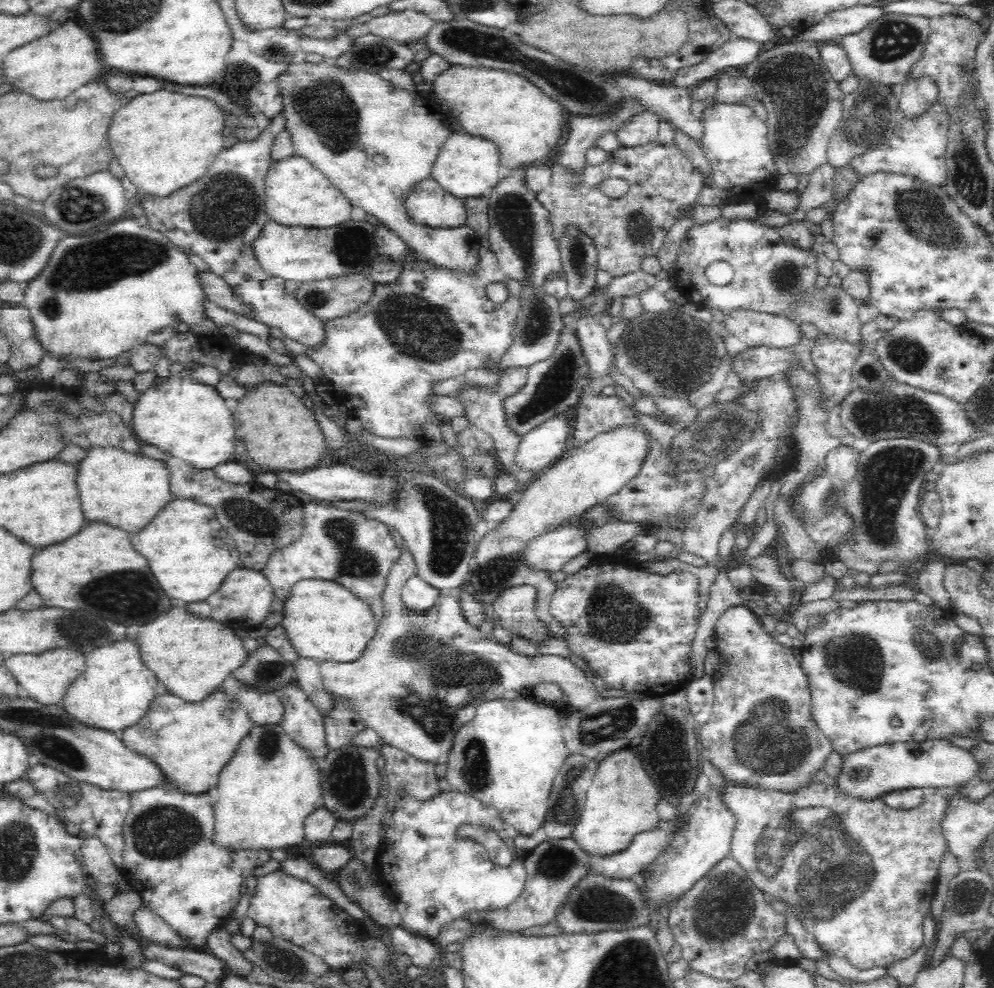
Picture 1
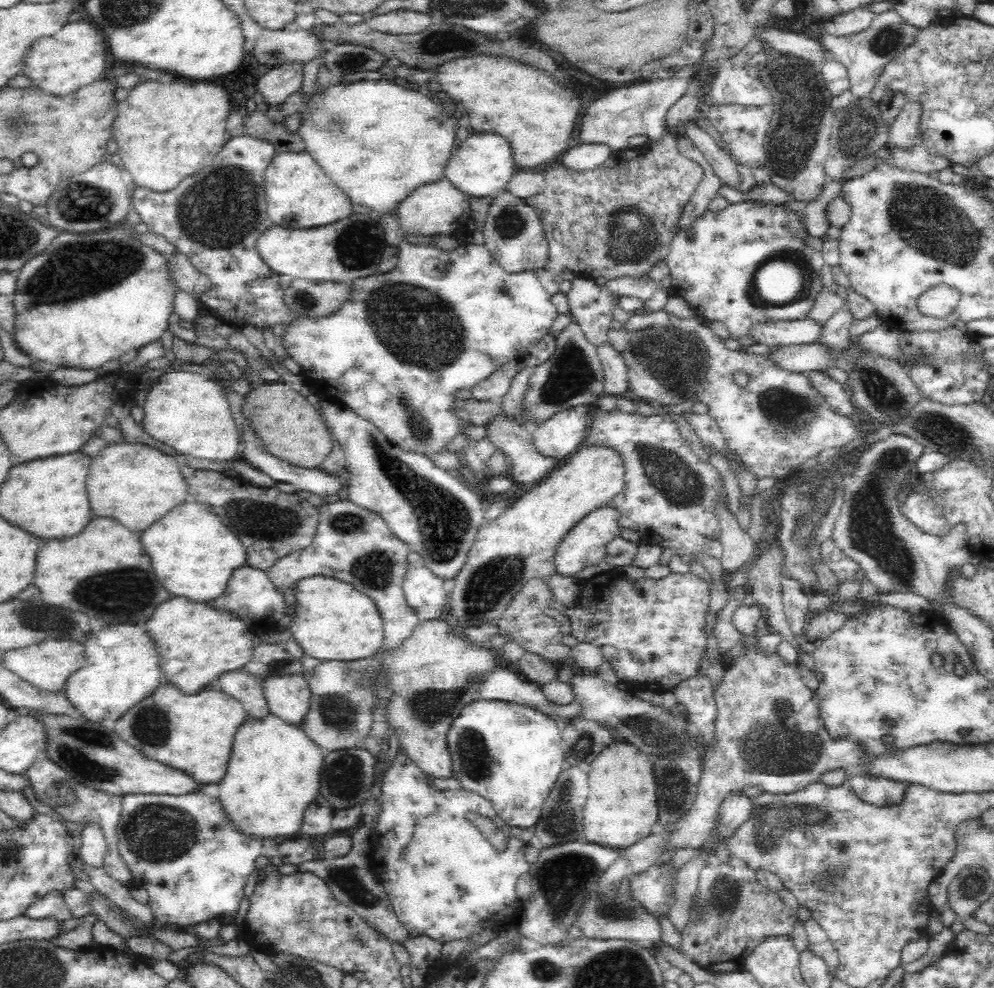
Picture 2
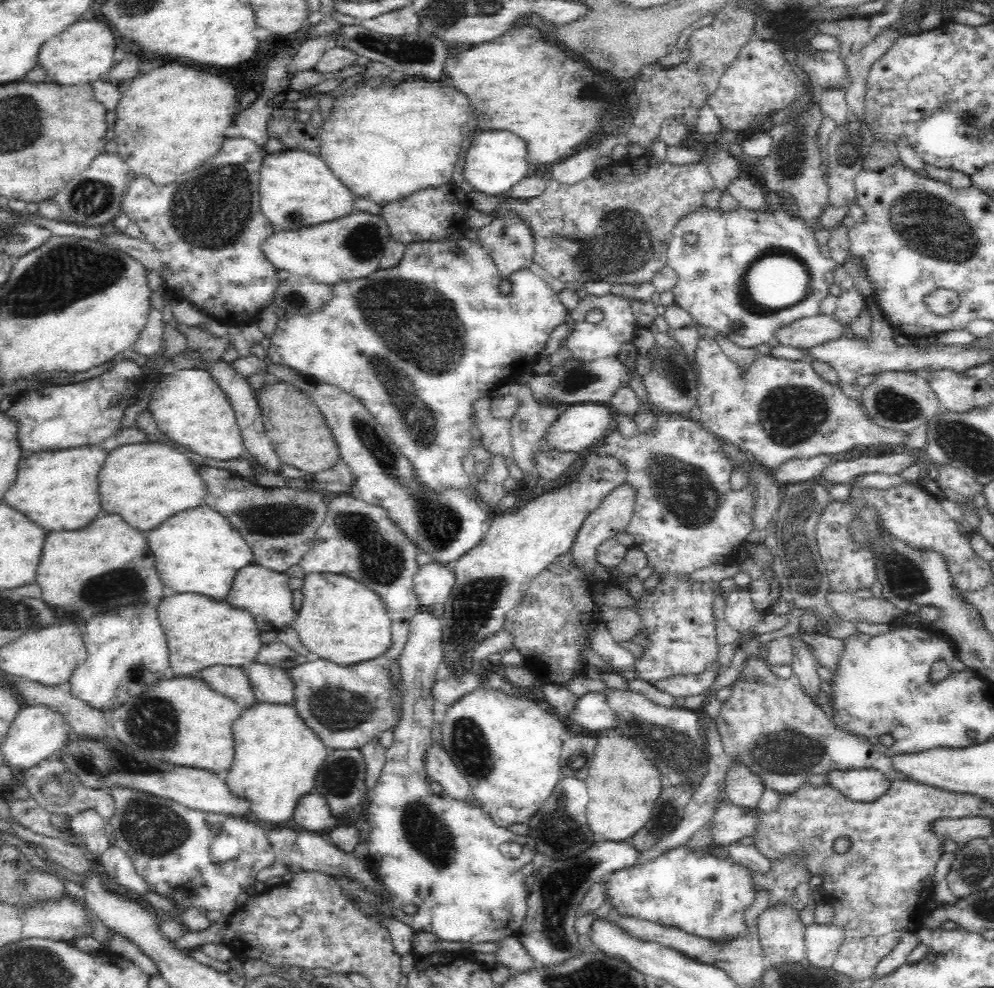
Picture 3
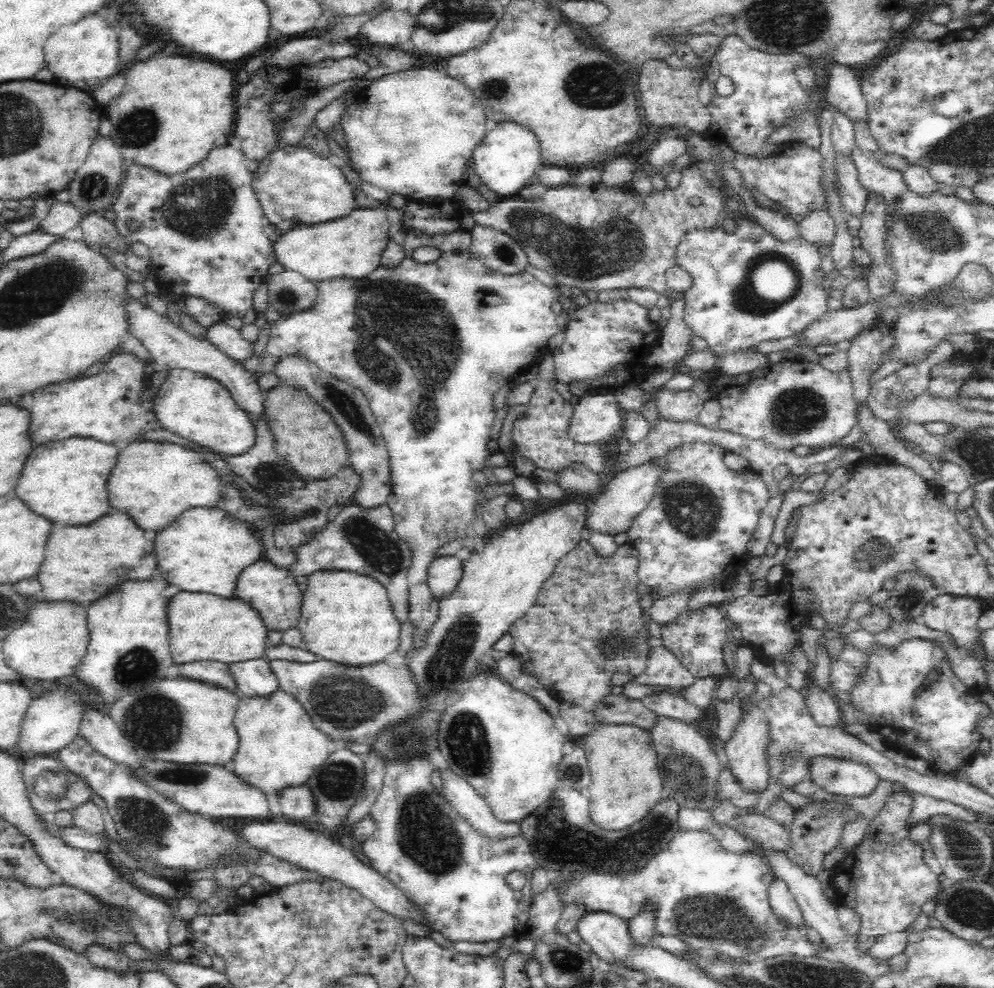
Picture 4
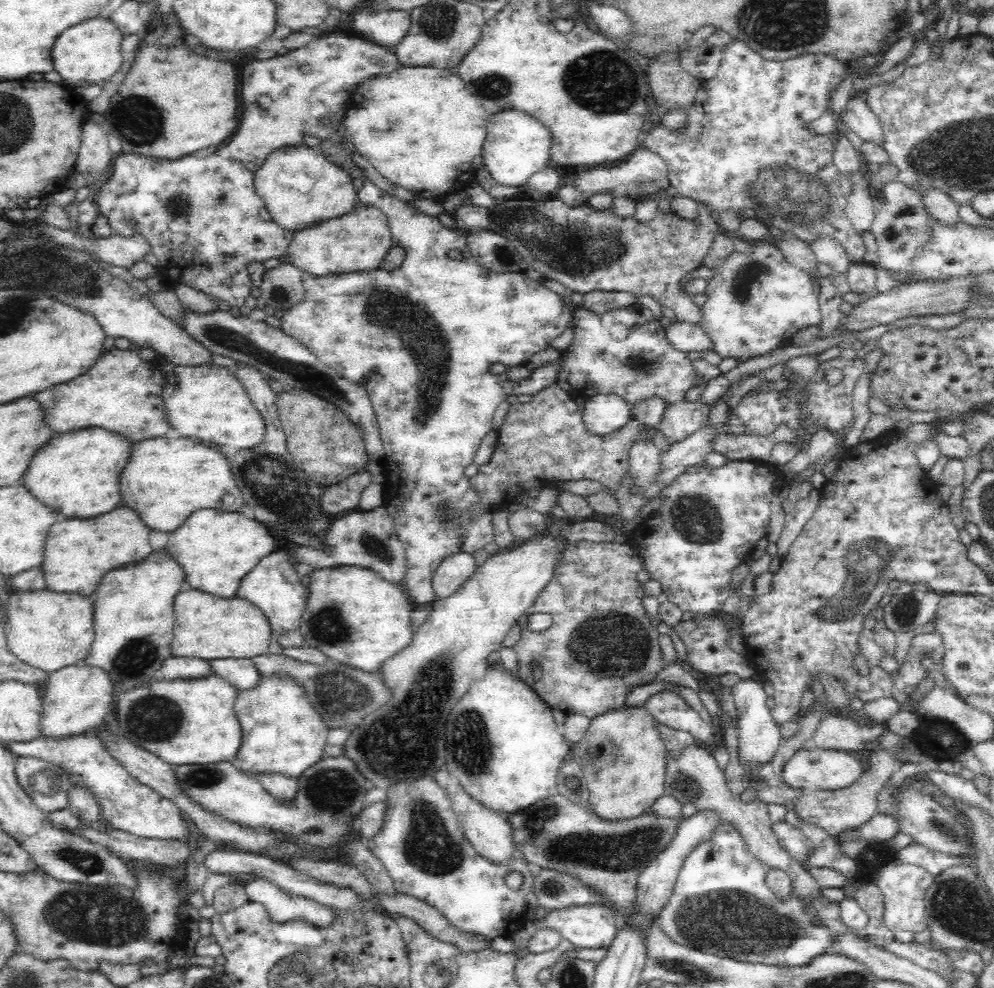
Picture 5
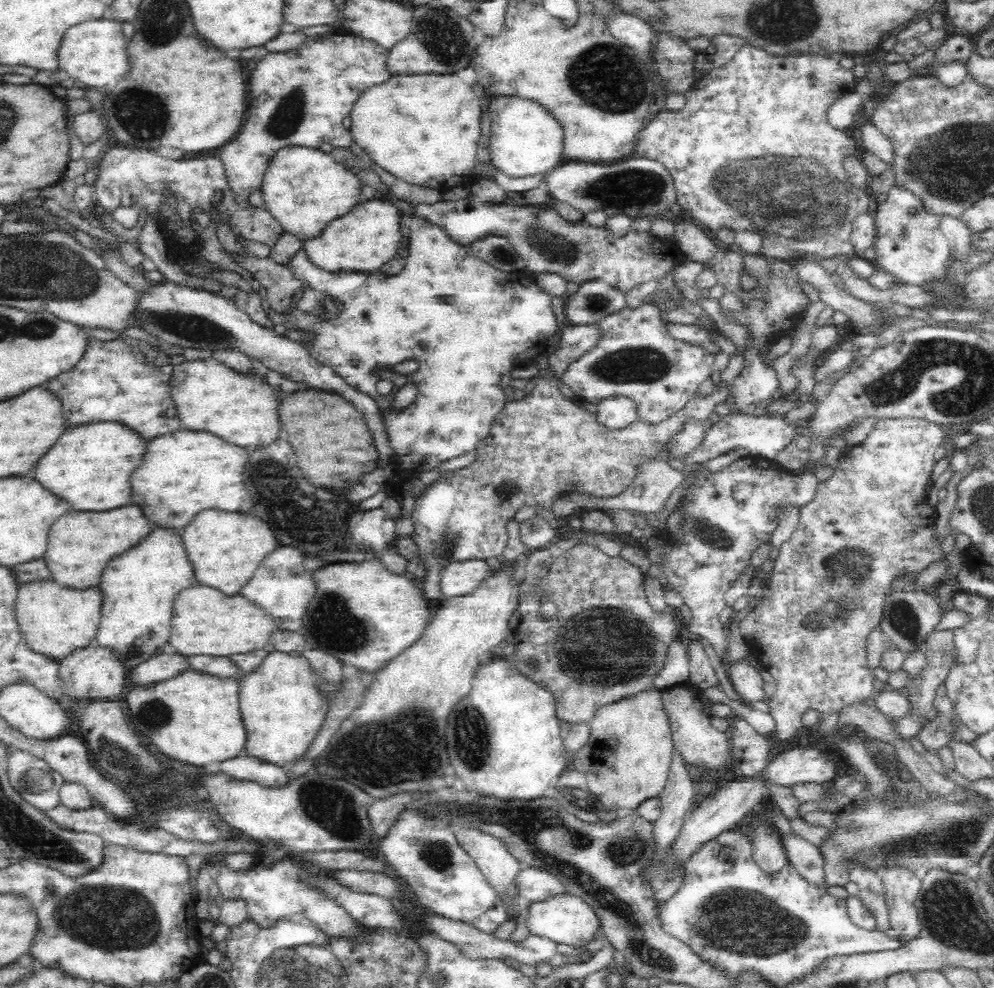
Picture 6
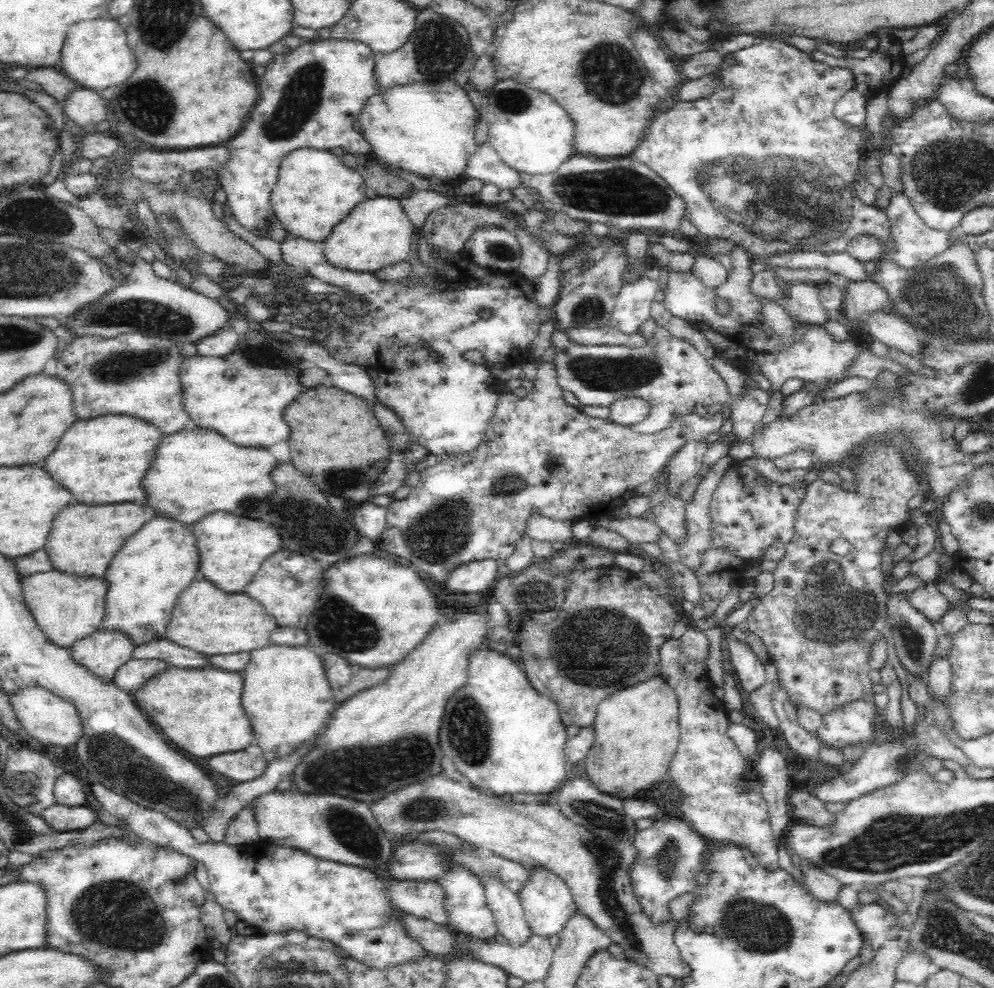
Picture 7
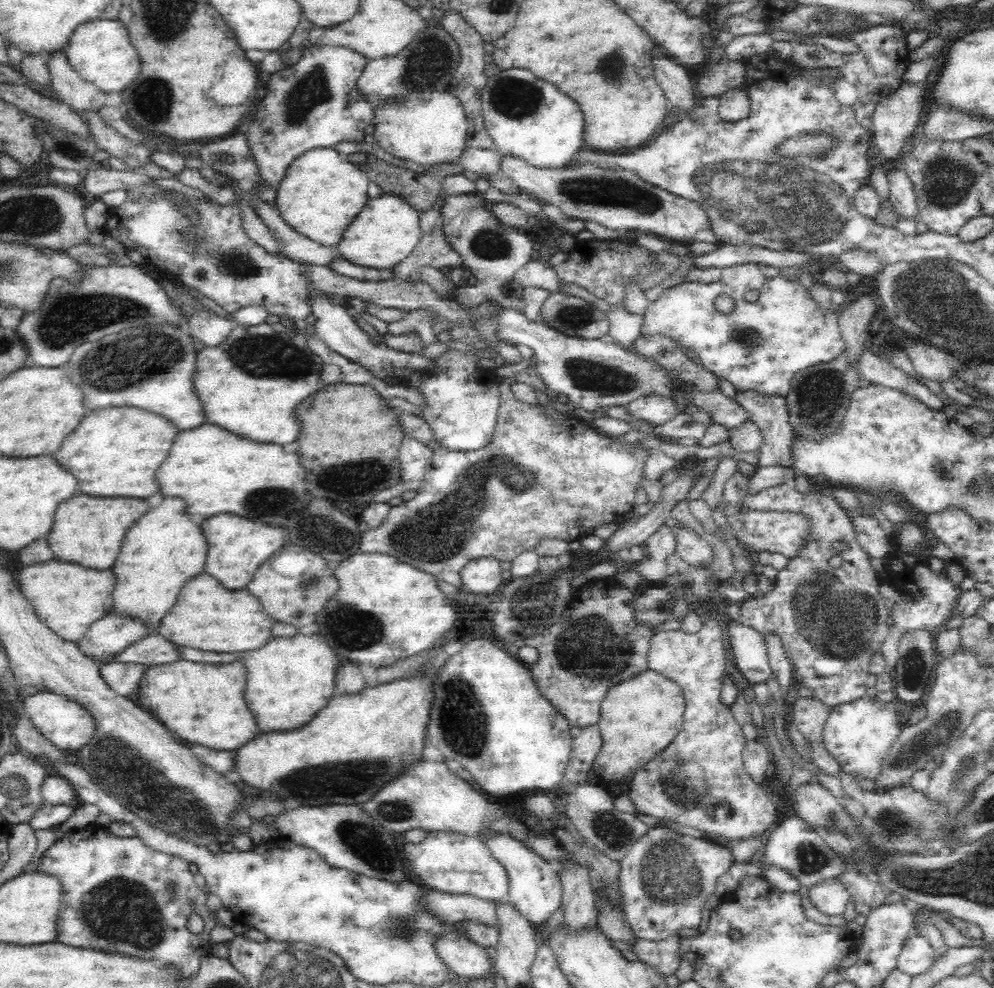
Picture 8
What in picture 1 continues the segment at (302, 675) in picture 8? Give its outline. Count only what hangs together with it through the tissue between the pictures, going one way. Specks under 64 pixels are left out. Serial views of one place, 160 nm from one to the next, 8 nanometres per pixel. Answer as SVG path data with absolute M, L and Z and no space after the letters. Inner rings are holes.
M255 725L248 736L240 740L240 746L236 748L236 754L232 756L230 762L224 766L220 771L219 781L216 788L213 791L214 805L213 815L215 818L215 831L212 835L213 843L218 848L229 848L236 851L274 851L274 850L288 850L288 848L296 848L304 842L305 830L304 820L310 815L318 806L321 806L321 773L316 762L310 760L306 755L305 750L298 744L294 744L294 741L289 735L282 729L281 725Z

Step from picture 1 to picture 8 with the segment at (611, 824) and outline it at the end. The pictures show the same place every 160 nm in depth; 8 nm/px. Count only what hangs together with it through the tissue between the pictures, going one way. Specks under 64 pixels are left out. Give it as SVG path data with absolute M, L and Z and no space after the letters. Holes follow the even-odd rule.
M652 670L613 687L600 706L597 726L603 743L591 768L592 780L608 788L631 780L683 730L684 709L681 689Z

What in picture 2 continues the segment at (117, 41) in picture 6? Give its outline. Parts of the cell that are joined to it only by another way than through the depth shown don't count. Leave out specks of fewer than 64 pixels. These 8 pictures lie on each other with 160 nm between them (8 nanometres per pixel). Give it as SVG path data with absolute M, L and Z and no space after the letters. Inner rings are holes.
M88 22L66 24L54 36L44 36L34 40L34 44L24 52L24 66L20 74L30 78L32 86L54 96L68 96L82 86L98 80L106 66L106 46L102 34Z

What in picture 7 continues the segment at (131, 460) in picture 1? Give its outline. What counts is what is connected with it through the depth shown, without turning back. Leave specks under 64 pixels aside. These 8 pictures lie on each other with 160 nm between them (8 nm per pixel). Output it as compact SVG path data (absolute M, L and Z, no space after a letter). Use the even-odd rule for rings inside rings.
M196 426L189 428L194 428L194 430L190 430L190 432L180 430L176 434L162 436L162 440L158 442L158 448L156 448L154 462L150 464L148 472L142 478L142 490L146 492L148 504L154 513L189 526L198 522L204 514L218 510L226 510L226 512L232 512L238 516L248 516L248 518L260 518L264 512L268 512L266 494L272 492L272 480L268 474L270 474L276 458L264 448L236 446L212 430L204 430L204 428Z

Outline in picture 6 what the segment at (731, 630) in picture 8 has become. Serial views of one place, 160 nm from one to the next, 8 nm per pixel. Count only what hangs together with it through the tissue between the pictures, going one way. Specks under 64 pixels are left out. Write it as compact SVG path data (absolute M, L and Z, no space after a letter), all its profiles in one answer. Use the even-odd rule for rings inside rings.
M751 660L737 661L728 677L744 705L750 706L754 702L766 701L768 698L763 690L764 680L758 675L758 666Z

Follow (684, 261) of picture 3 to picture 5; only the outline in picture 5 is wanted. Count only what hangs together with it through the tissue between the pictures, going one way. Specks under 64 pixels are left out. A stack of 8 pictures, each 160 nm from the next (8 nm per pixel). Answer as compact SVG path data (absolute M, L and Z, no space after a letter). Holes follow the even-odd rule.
M758 240L750 243L750 252L728 254L718 268L712 269L712 276L706 279L706 302L699 306L700 320L696 325L711 342L711 349L722 359L746 360L757 357L775 348L784 346L802 328L819 327L822 314L819 298L814 292L812 276L808 271L797 268L782 255L772 240Z

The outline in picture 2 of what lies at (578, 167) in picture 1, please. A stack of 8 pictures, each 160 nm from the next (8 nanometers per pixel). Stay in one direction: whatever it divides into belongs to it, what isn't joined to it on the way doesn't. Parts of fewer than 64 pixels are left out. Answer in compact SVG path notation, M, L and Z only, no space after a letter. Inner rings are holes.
M689 69L677 71L670 78L662 80L641 80L632 86L616 88L602 98L590 102L580 116L580 128L576 136L576 145L604 144L612 151L627 148L627 140L634 135L648 135L650 141L660 138L665 131L665 114L669 108L694 83L694 72Z

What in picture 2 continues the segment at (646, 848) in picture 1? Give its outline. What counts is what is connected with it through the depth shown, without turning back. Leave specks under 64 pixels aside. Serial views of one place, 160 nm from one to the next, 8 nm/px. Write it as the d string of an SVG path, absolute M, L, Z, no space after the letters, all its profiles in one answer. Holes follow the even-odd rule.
M756 602L752 605L740 605L734 611L731 621L740 640L740 656L734 664L725 666L724 678L716 688L715 702L717 705L714 718L713 741L702 745L702 770L697 788L698 792L690 810L686 811L678 820L661 825L663 843L661 852L674 853L682 848L697 849L711 836L715 827L715 816L721 803L734 790L743 788L760 788L760 792L772 795L788 795L799 792L809 784L820 782L820 776L827 770L860 764L868 754L862 752L860 745L849 739L830 739L819 717L820 701L814 690L810 690L803 683L800 668L795 663L788 663L782 659L778 651L766 651L760 647L758 636L758 620L764 609Z

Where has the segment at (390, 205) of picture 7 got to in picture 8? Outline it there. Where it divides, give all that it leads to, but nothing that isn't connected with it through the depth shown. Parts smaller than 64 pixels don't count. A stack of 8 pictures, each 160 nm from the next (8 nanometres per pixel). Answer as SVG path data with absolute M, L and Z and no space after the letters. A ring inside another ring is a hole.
M384 194L369 198L358 216L346 226L335 246L337 257L351 264L373 269L393 269L400 265L420 242L419 213L401 197Z

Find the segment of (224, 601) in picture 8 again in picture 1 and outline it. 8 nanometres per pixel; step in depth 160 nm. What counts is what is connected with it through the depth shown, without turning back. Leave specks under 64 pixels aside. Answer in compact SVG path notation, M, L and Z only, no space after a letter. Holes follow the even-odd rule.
M172 608L170 612L158 616L158 620L152 620L140 626L138 630L136 628L133 630L132 637L137 644L140 661L144 667L153 673L153 676L166 687L170 694L180 696L184 702L190 702L190 704L202 702L214 692L223 689L225 679L242 667L249 657L232 628L222 622L188 615L182 608Z

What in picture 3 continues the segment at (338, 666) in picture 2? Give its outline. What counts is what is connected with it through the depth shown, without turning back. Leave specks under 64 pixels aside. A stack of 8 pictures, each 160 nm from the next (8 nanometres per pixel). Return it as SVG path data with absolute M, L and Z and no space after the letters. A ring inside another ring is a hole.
M378 657L348 666L317 658L288 672L296 686L298 716L329 751L359 749L378 732L392 730L400 722L392 702L397 686L393 688L392 676Z

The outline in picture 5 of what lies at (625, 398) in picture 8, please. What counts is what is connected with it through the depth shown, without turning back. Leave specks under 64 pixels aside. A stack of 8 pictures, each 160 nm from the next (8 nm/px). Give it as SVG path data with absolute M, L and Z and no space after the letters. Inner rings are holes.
M639 303L627 307L611 308L606 312L593 312L584 306L574 306L571 327L574 338L571 344L561 352L557 364L557 379L566 380L570 386L580 390L584 396L595 394L614 394L623 398L628 404L638 404L646 395L656 395L665 404L684 399L696 393L701 384L699 375L693 369L690 360L683 352L673 349L665 335L665 328L650 309Z

